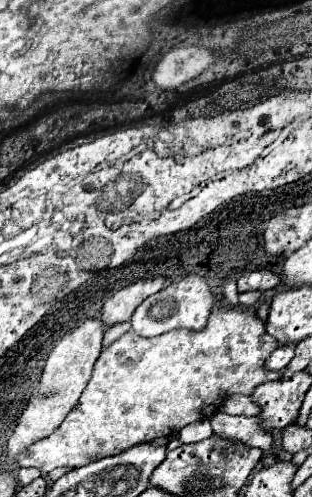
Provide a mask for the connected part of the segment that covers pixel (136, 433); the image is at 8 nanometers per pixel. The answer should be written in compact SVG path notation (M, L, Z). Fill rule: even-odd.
M243 307L219 309L211 313L207 327L201 331L175 329L153 339L143 339L137 333L129 331L101 351L93 367L93 375L79 397L79 403L73 407L73 411L69 411L59 429L27 447L25 453L17 457L17 465L37 467L41 473L47 475L55 467L77 469L95 459L119 455L133 445L147 443L159 437L173 437L185 425L213 417L215 403L217 409L221 409L223 401L231 395L251 395L257 385L265 381L279 381L283 377L283 369L263 369L263 361L277 347L279 343L267 335L265 323L257 317L257 313Z

